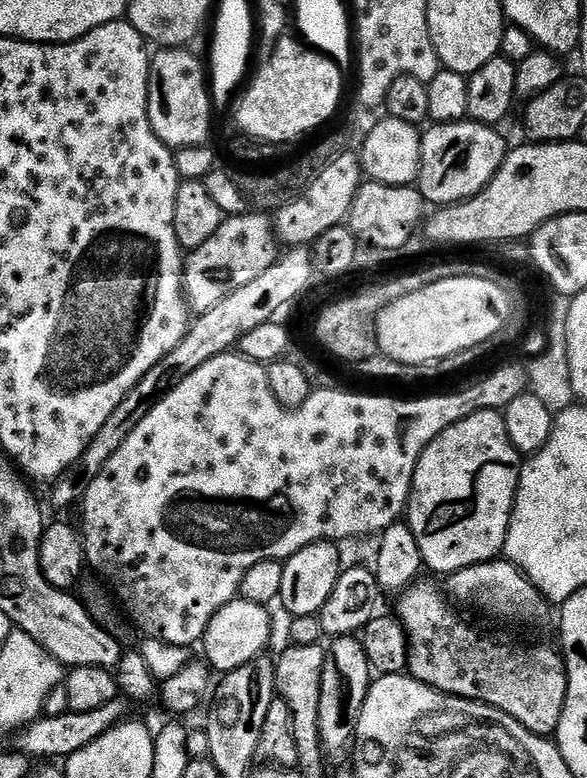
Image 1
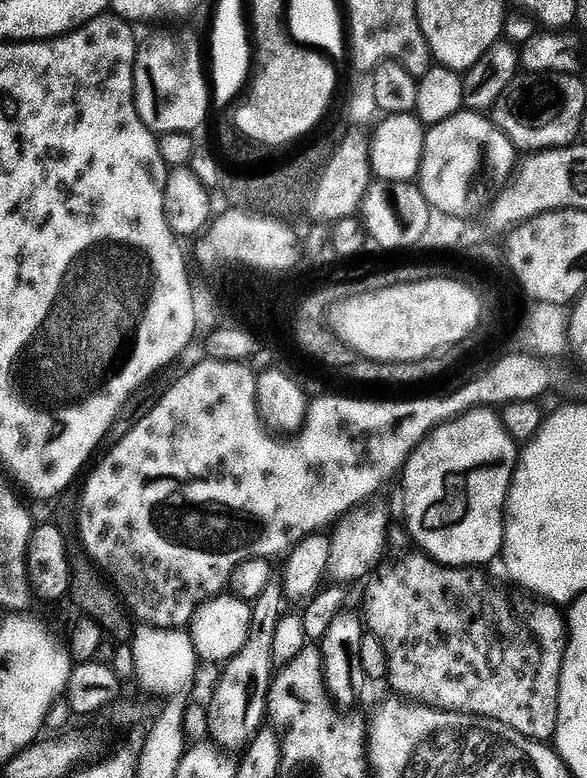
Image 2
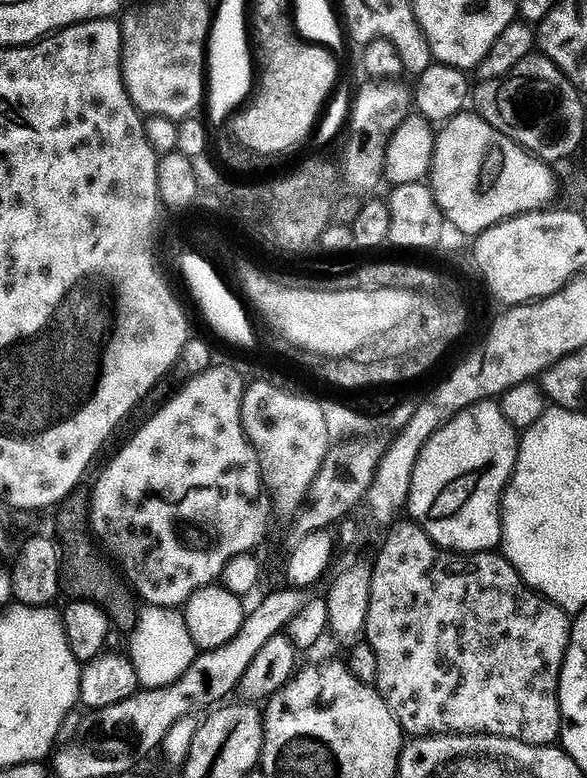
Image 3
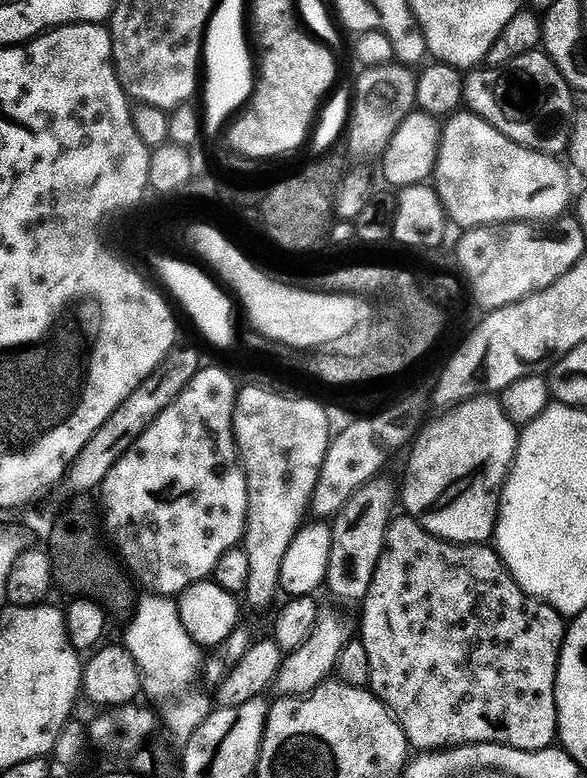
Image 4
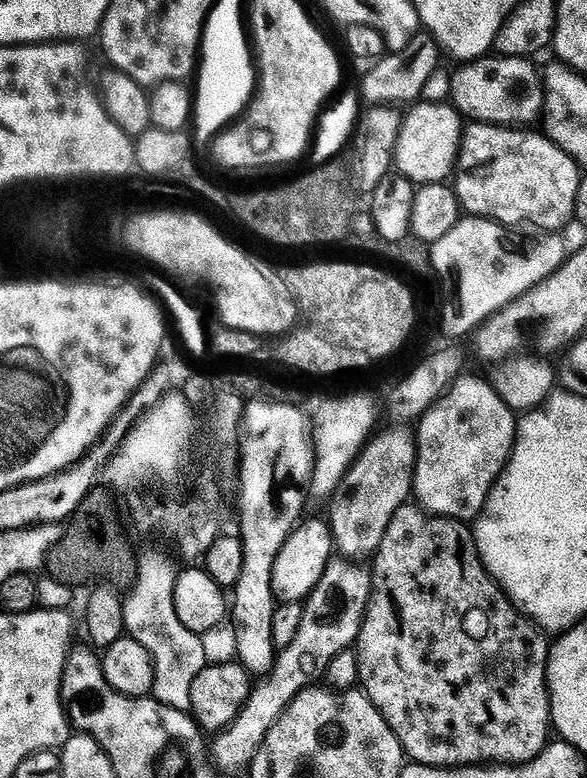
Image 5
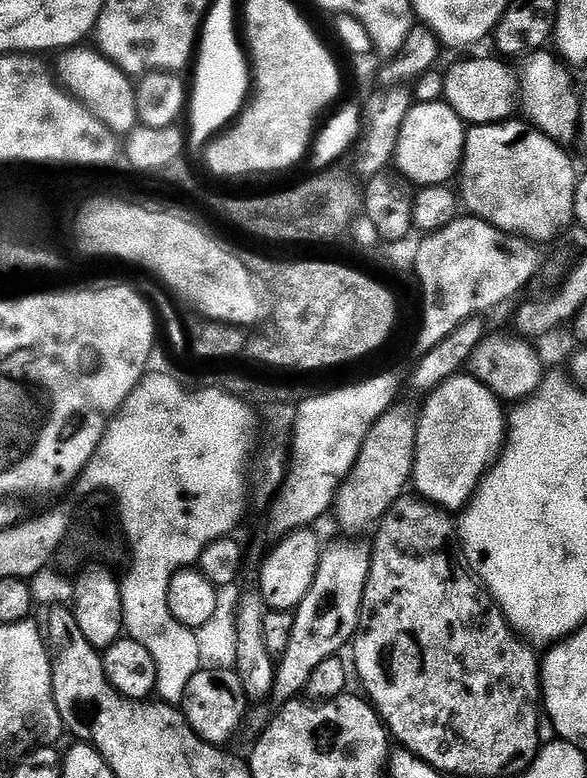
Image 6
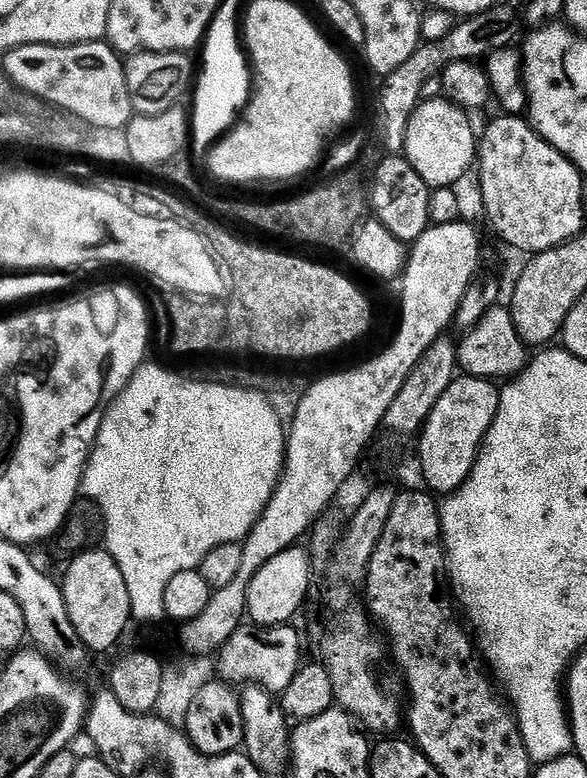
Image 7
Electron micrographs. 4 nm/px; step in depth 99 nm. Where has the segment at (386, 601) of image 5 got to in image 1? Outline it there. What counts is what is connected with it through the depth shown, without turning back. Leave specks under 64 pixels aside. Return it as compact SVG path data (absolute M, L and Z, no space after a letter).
M424 578L409 584L399 593L398 599L400 601L396 604L394 616L407 636L407 675L439 692L466 698L476 704L489 704L502 714L514 718L514 722L526 726L526 730L536 736L555 737L568 685L564 657L555 647L547 648L544 644L496 644L492 636L479 636L470 625L460 624L460 616L455 612L457 609L449 603L445 593L441 589L439 592Z

